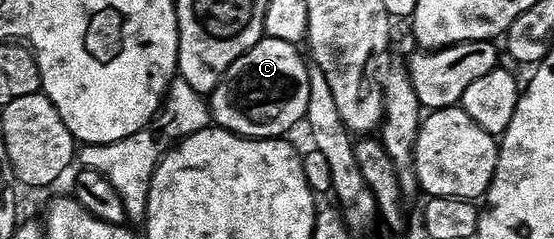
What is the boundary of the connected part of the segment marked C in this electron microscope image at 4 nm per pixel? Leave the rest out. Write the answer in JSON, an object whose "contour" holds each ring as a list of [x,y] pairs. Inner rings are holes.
{"contour":[[[262,35],[259,43],[227,66],[220,82],[208,93],[212,123],[237,136],[255,140],[284,137],[289,134],[285,132],[301,124],[307,110],[309,64],[297,51],[296,44]]]}

